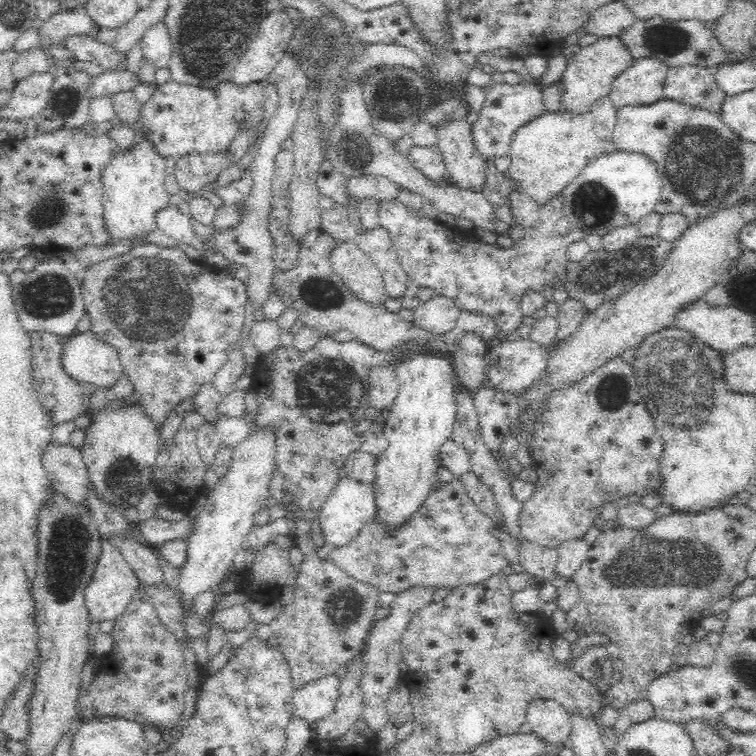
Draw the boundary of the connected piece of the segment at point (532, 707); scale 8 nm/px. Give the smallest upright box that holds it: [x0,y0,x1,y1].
[525,699,572,748]

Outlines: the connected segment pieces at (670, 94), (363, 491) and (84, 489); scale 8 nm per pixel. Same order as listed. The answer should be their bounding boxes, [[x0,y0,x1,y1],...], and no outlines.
[[664,64,726,112],[318,476,376,548],[43,442,91,512]]

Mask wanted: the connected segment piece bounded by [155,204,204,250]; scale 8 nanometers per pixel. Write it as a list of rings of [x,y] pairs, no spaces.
[[[168,205],[155,216],[156,227],[160,231],[164,230],[168,236],[178,240],[179,244],[194,246],[201,250],[202,240],[196,236],[192,229],[192,224],[188,216],[175,205]]]

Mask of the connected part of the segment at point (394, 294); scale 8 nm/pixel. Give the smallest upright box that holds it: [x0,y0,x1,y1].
[354,227,412,298]

